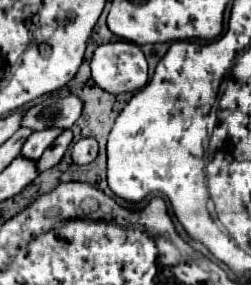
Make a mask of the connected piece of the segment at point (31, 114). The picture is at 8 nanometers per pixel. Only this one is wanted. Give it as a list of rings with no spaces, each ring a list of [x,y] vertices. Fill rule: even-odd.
[[[74,95],[46,97],[26,111],[22,127],[30,127],[34,131],[42,131],[50,127],[70,129],[74,121],[80,117],[80,113],[82,113],[80,97]]]

